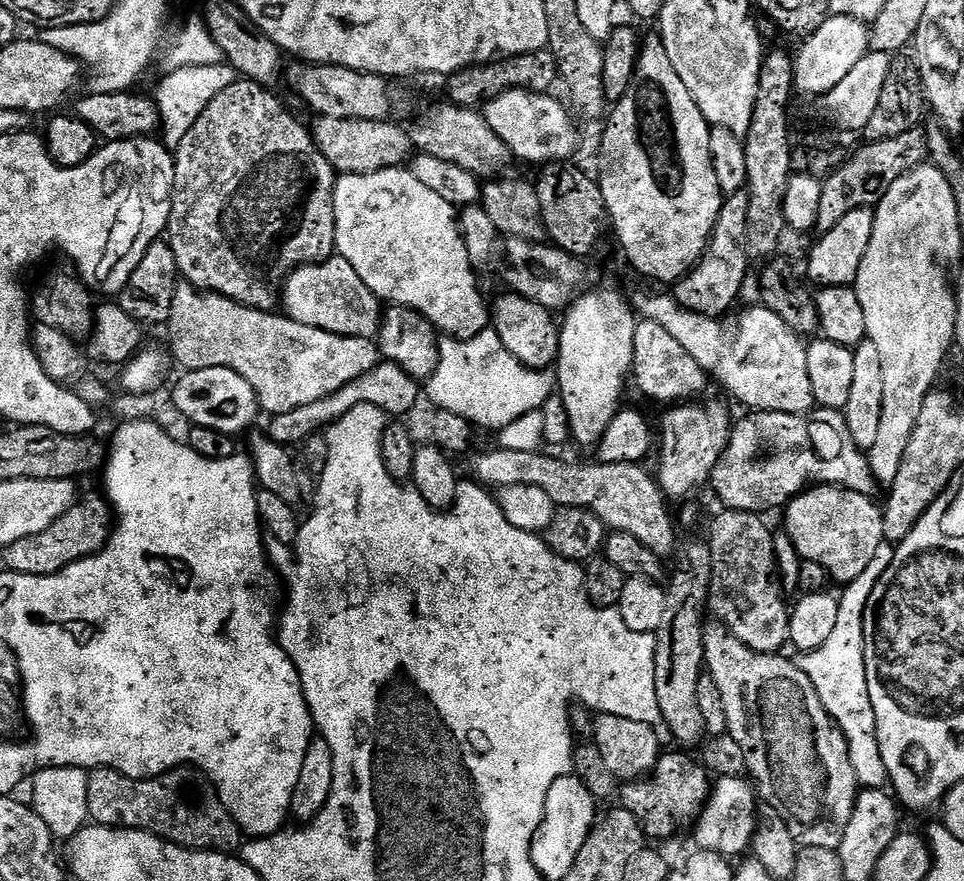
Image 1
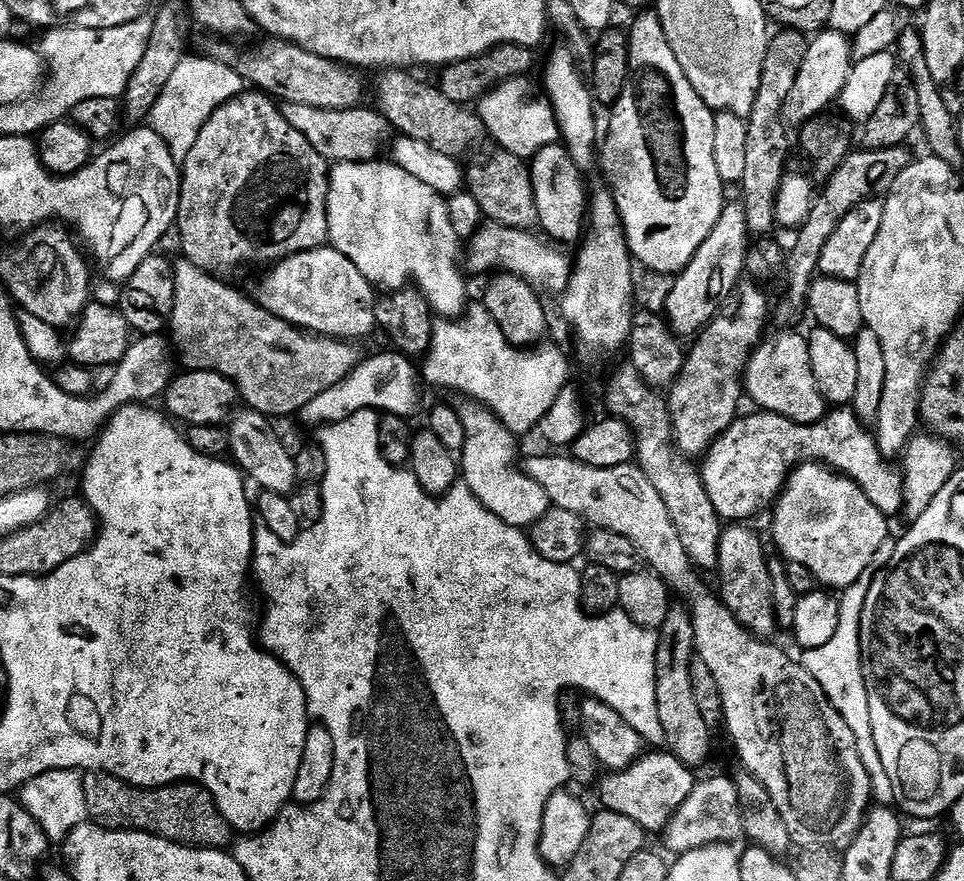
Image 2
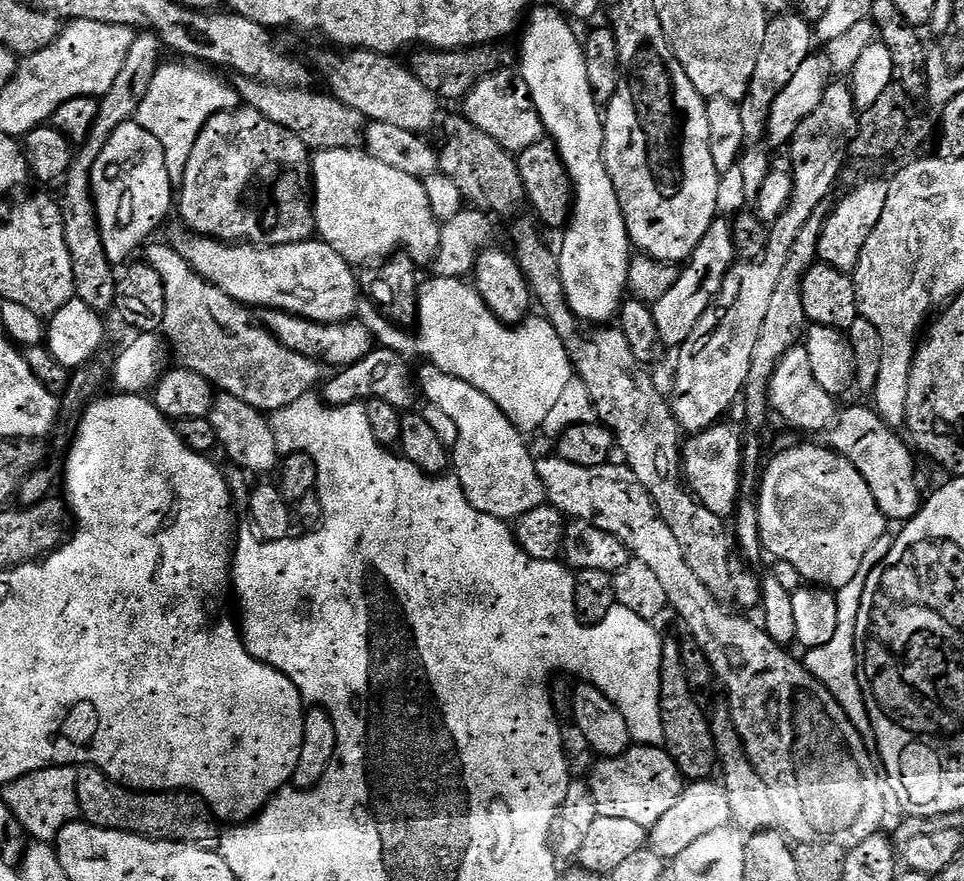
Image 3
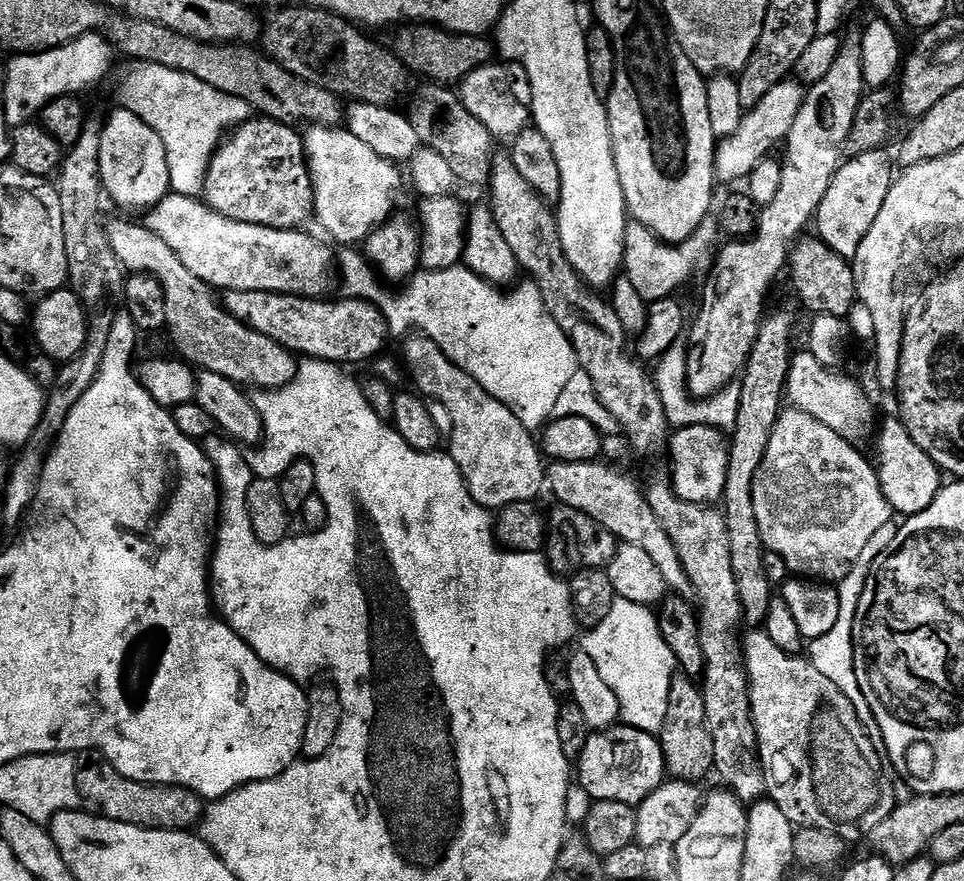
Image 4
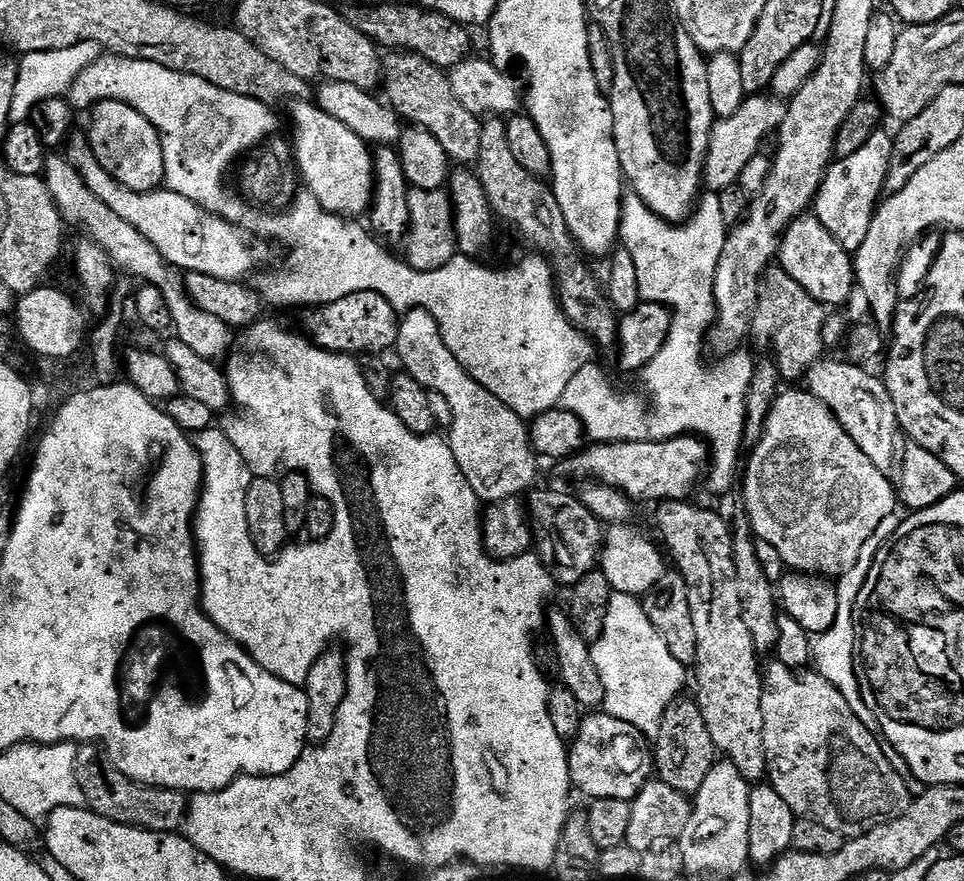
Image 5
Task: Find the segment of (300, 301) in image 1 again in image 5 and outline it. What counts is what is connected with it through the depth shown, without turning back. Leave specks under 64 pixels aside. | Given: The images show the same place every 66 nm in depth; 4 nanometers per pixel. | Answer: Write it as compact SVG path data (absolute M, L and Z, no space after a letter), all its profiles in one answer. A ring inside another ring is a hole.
M80 130L73 131L68 137L66 155L70 166L74 166L82 182L86 182L86 190L110 206L118 218L134 226L134 230L138 230L138 234L142 234L142 238L146 238L146 242L150 242L150 246L154 246L154 250L158 250L158 254L162 254L165 262L173 269L181 268L180 272L184 274L197 272L232 281L243 281L246 278L244 276L251 277L257 271L255 254L220 217L205 212L193 200L182 198L182 194L174 194L166 186L151 192L135 192L124 188L101 166L93 141L91 144Z

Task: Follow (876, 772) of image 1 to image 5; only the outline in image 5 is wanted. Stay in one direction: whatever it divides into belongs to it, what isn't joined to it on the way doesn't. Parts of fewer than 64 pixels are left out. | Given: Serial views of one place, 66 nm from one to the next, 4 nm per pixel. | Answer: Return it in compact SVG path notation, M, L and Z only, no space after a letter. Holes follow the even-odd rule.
M875 547L864 548L858 562L854 562L854 566L845 576L839 577L836 584L838 618L834 618L834 626L830 626L830 630L819 633L815 637L812 645L812 660L815 671L819 672L822 678L826 678L826 682L830 682L838 689L842 698L846 698L846 702L854 710L854 714L867 725L873 723L872 711L870 706L866 706L866 702L862 698L860 680L856 676L856 603L858 602L858 594L868 577L868 572L872 568L872 560L875 556Z

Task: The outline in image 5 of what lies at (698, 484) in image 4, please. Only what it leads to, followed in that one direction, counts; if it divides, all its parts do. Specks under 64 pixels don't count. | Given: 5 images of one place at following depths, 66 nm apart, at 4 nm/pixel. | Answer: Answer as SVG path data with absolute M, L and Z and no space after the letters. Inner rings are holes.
M676 436L672 440L617 440L614 444L589 443L580 449L574 456L559 461L558 468L561 468L568 476L573 476L577 482L596 481L605 484L622 495L628 497L632 502L638 500L688 500L691 492L695 490L696 483L701 483L706 472L706 465L709 463L710 453L708 445L699 436Z

